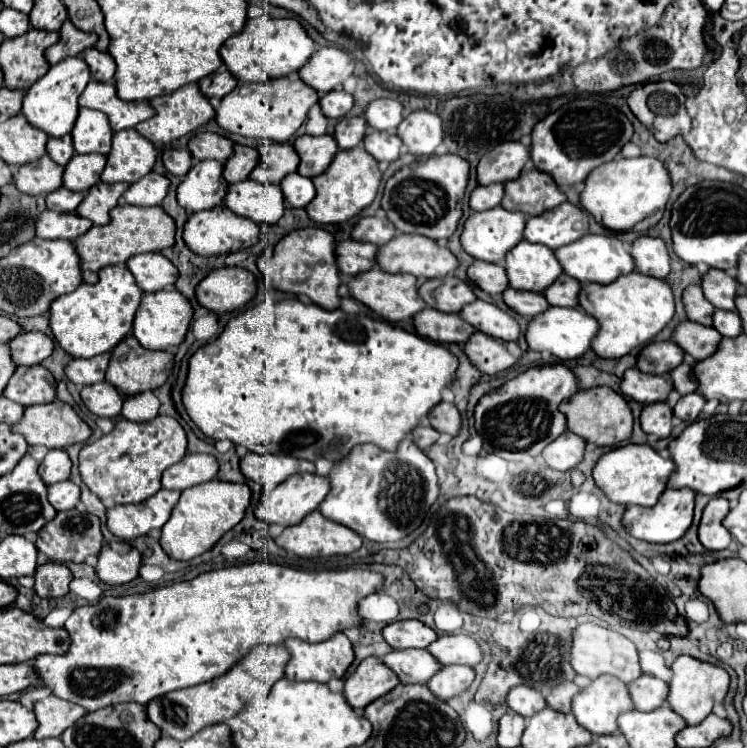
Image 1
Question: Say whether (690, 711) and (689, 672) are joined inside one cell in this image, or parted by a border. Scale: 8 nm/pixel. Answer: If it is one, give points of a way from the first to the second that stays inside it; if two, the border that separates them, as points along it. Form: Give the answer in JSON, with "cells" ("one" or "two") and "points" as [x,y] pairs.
{"cells":"one","points":[[686,692]]}

